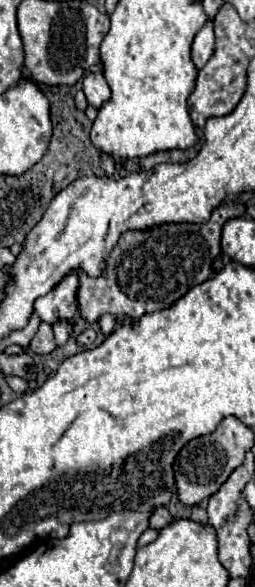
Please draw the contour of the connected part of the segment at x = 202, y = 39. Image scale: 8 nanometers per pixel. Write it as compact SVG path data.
M209 18L203 24L203 28L195 34L193 48L191 48L191 56L193 56L193 62L195 62L197 68L203 68L205 62L211 58L213 44L215 44L215 38L213 38L213 20Z

